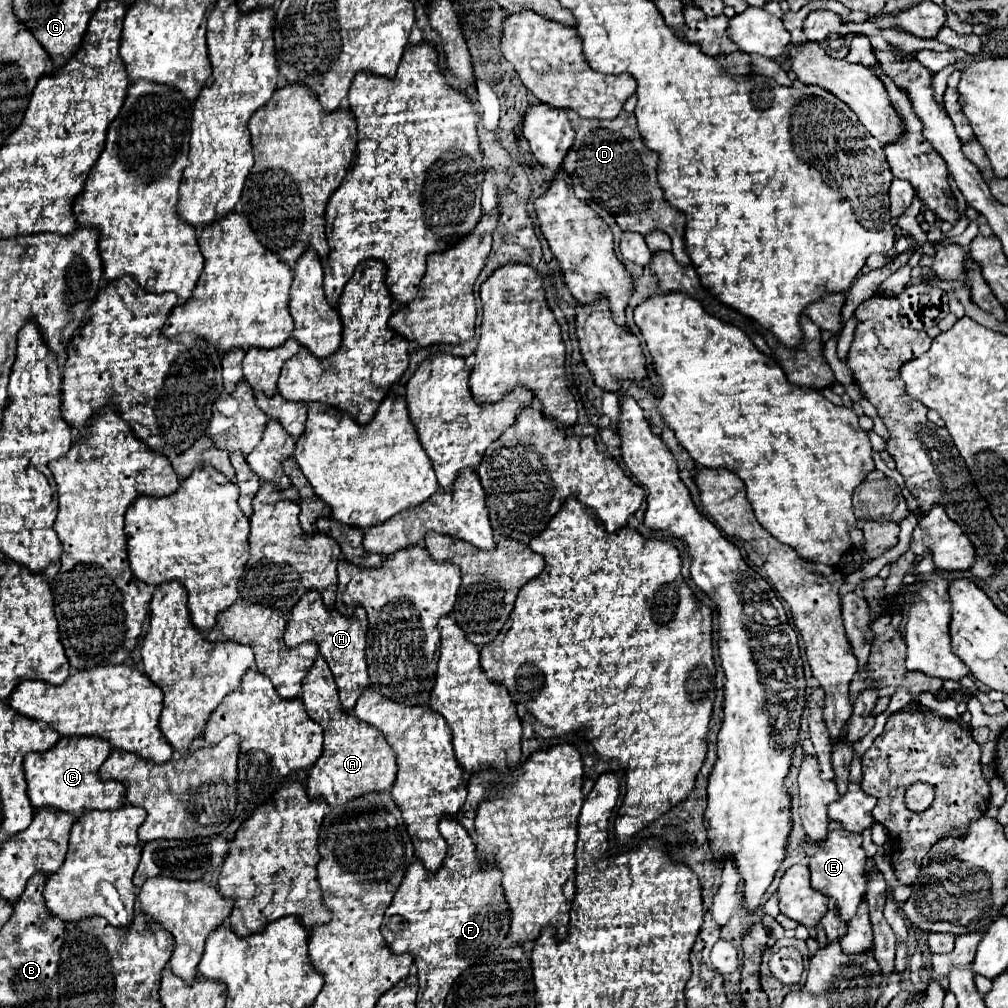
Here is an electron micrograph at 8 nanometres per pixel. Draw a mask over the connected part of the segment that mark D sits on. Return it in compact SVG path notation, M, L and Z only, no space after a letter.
M566 110L574 124L574 146L566 152L562 162L564 170L572 178L574 192L582 202L594 202L614 216L618 226L626 232L648 234L650 230L662 230L672 240L672 254L678 264L690 264L690 256L684 246L686 216L680 210L666 204L664 192L658 186L658 154L640 138L634 114L618 114L614 120L588 120Z

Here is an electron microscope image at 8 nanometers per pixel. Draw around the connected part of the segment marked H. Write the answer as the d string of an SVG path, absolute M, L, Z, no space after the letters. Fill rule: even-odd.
M314 590L304 594L304 598L294 606L294 610L288 616L288 624L286 624L284 644L288 648L294 648L302 642L316 642L318 644L318 650L320 650L322 658L328 662L328 666L330 666L330 670L336 678L342 710L348 712L348 714L354 710L354 704L356 704L358 696L370 686L366 658L364 658L367 630L368 620L366 620L366 614L362 610L360 610L360 620L356 616L344 618L336 610L328 610L322 604L322 596Z

